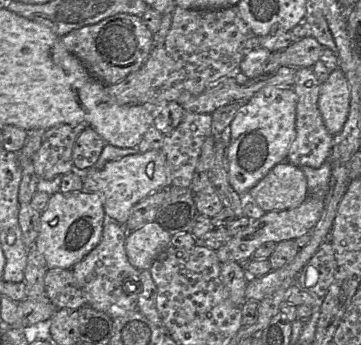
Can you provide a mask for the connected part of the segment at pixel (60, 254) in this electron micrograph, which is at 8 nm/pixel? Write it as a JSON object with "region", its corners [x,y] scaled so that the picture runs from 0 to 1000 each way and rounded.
{"region":[[[202,554],[144,562],[111,629],[97,710],[122,739],[136,777],[197,780],[277,701],[296,629],[280,568],[269,559]]]}

